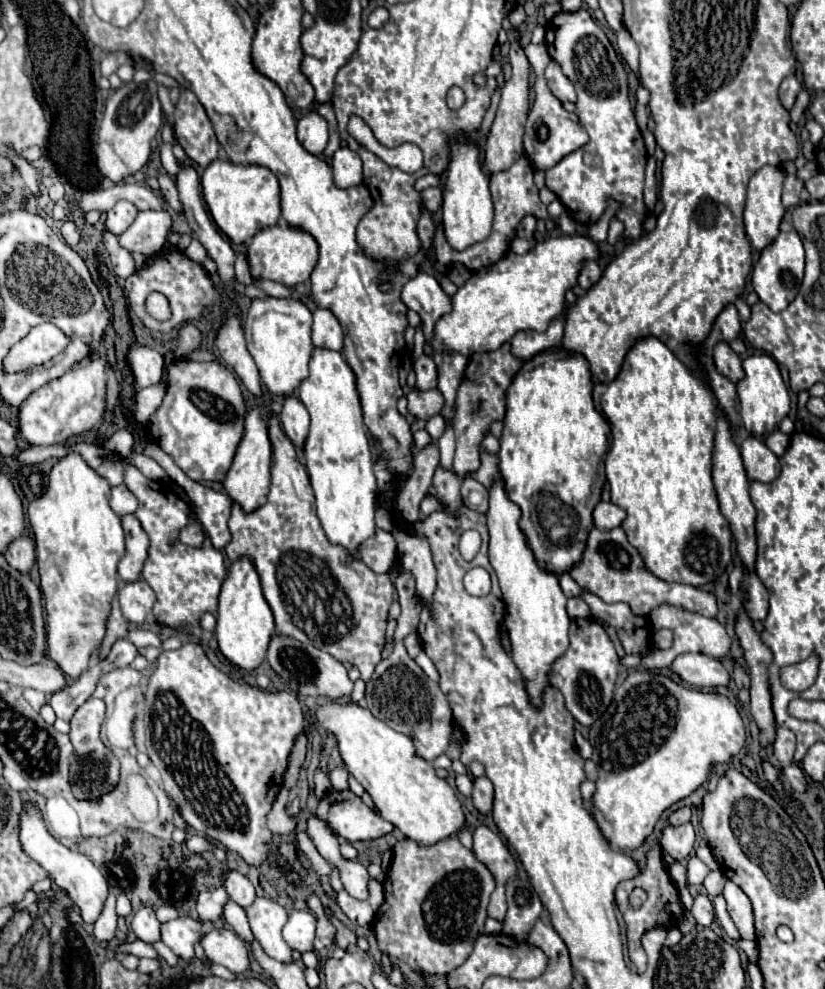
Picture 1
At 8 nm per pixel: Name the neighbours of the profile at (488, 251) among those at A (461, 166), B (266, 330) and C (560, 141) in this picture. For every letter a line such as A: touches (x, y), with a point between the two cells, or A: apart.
A: touches (479, 241)
B: apart
C: touches (529, 161)

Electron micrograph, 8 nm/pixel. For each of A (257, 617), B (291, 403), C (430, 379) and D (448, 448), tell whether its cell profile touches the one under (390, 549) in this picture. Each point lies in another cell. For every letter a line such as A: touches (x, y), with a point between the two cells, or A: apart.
A: apart
B: apart
C: apart
D: apart

